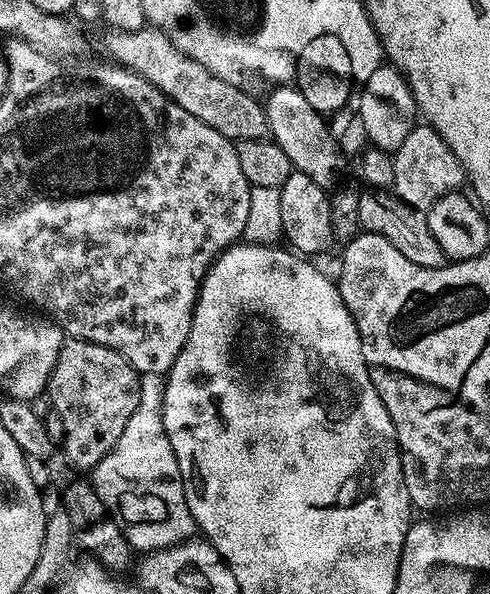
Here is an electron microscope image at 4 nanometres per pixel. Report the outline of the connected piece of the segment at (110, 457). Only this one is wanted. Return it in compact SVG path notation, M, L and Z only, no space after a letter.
M145 373L140 378L140 402L126 423L122 439L91 470L90 480L102 503L120 525L133 550L169 549L187 541L197 532L196 520L186 507L186 491L178 459L166 439L162 423L165 378L159 373Z

